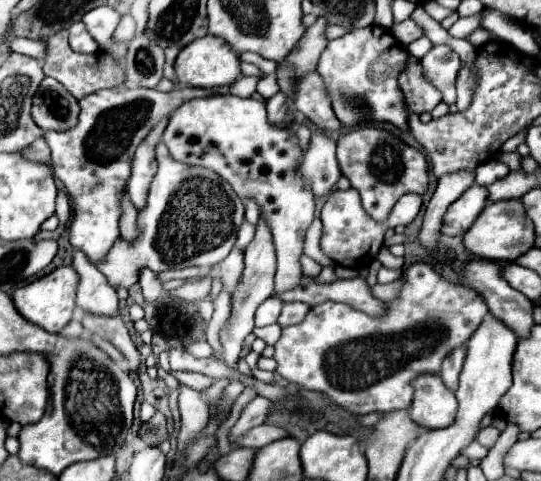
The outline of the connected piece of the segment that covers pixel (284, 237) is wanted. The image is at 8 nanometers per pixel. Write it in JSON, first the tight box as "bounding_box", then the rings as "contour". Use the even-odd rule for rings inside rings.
{"bounding_box":[163,96,315,292],"contour":[[[207,96],[207,98],[193,98],[189,102],[183,102],[169,118],[167,130],[163,134],[163,144],[169,148],[171,156],[179,162],[185,162],[187,166],[201,166],[209,168],[221,178],[225,178],[235,194],[247,202],[255,200],[259,204],[261,218],[267,222],[273,242],[277,248],[277,274],[275,274],[275,292],[291,290],[299,284],[303,270],[299,264],[299,256],[303,254],[303,240],[305,232],[313,220],[315,212],[315,196],[301,174],[299,166],[303,162],[303,148],[299,144],[299,136],[293,130],[291,124],[271,124],[267,118],[267,108],[263,100],[257,98],[239,98],[239,96]]]}

